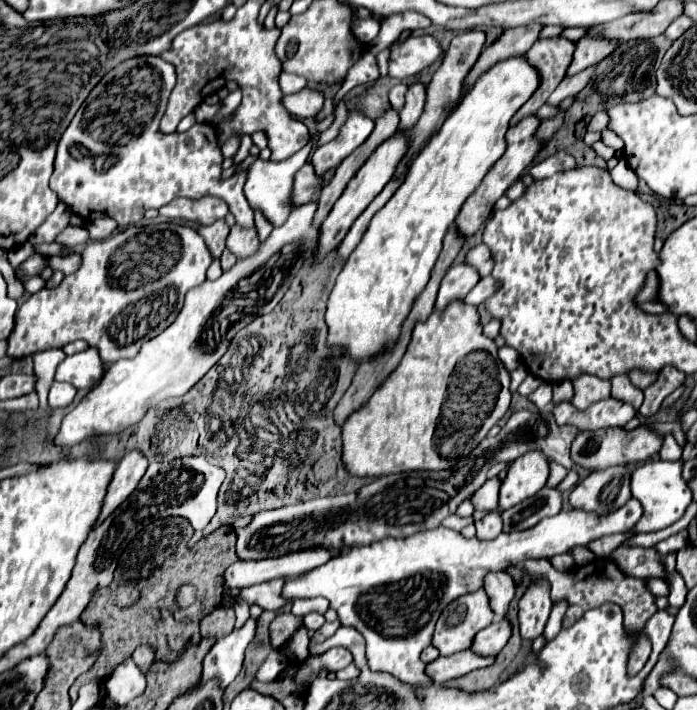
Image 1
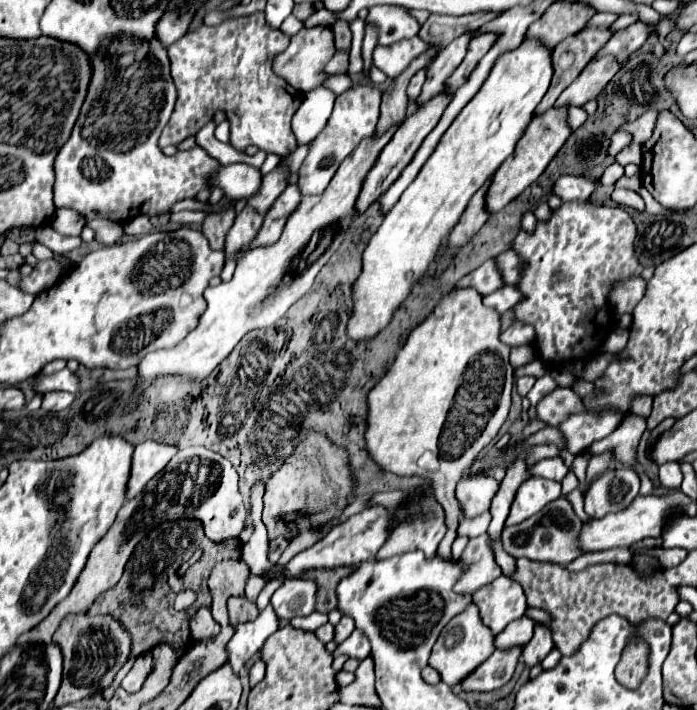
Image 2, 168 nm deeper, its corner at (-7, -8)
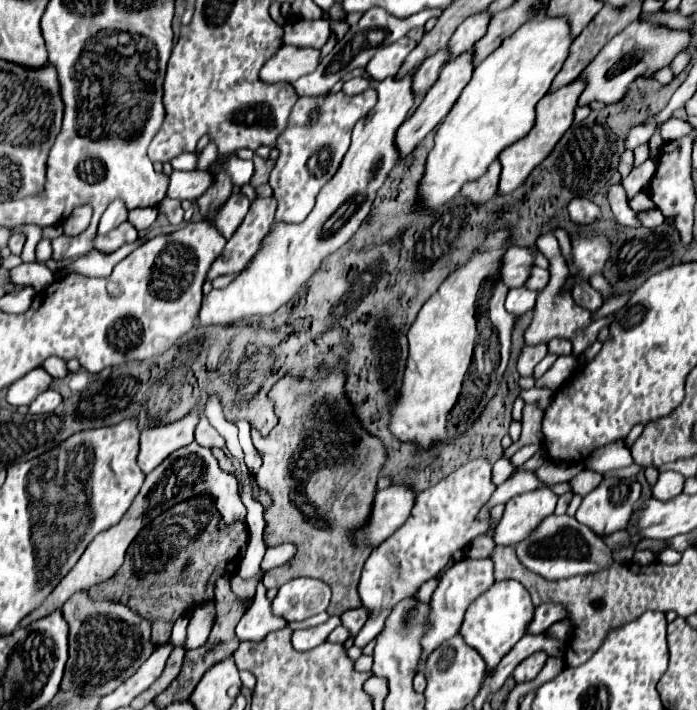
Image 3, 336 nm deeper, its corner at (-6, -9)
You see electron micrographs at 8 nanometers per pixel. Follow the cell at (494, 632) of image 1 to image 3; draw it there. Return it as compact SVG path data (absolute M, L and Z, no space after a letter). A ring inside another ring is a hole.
M541 604L535 610L535 618L529 626L529 634L541 634L545 632L549 626L553 626L555 622L561 622L567 618L567 608L563 608L563 604Z

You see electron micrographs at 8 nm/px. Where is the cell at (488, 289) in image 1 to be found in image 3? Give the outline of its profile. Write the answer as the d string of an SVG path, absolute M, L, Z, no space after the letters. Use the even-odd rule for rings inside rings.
M511 288L509 294L507 294L507 300L505 300L507 312L511 312L515 316L521 316L527 310L533 310L533 306L535 306L535 294L537 292L529 290L529 288Z

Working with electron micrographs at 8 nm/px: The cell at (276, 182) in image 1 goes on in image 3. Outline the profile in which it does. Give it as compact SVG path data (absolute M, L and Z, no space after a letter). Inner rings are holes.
M201 170L173 172L169 176L167 198L173 198L173 200L197 200L211 186L211 180L213 180L213 176L209 172L201 172Z

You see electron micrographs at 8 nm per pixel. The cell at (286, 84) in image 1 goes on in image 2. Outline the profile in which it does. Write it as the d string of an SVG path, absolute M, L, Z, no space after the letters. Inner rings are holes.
M334 75L332 79L324 81L324 87L332 89L336 95L340 95L340 93L350 89L350 79L348 79L348 75Z

